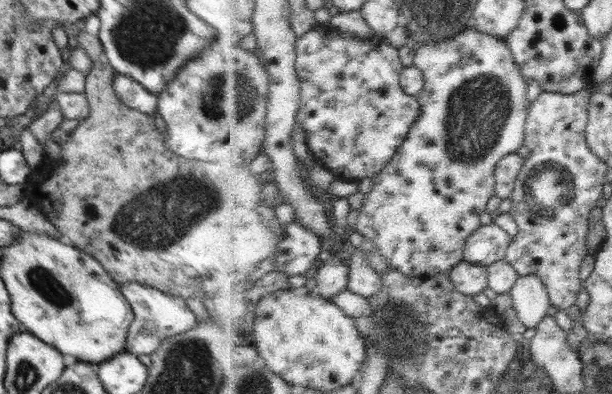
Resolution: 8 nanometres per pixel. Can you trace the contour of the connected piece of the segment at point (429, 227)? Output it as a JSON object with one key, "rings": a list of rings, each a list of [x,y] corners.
{"rings":[[[477,25],[440,42],[412,42],[412,46],[414,64],[426,76],[425,89],[419,96],[420,119],[396,158],[375,176],[375,186],[352,225],[357,233],[376,244],[390,268],[400,269],[408,276],[432,278],[451,273],[465,261],[467,239],[481,227],[481,214],[497,195],[497,167],[505,156],[519,152],[526,144],[532,102],[530,83],[507,40],[483,32]]]}

